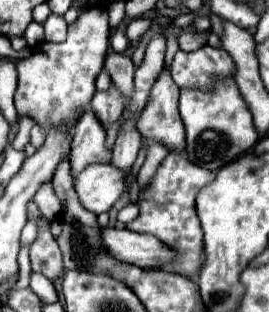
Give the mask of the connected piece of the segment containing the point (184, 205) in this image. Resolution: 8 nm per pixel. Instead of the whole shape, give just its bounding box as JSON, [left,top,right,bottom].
[127,150,215,278]

